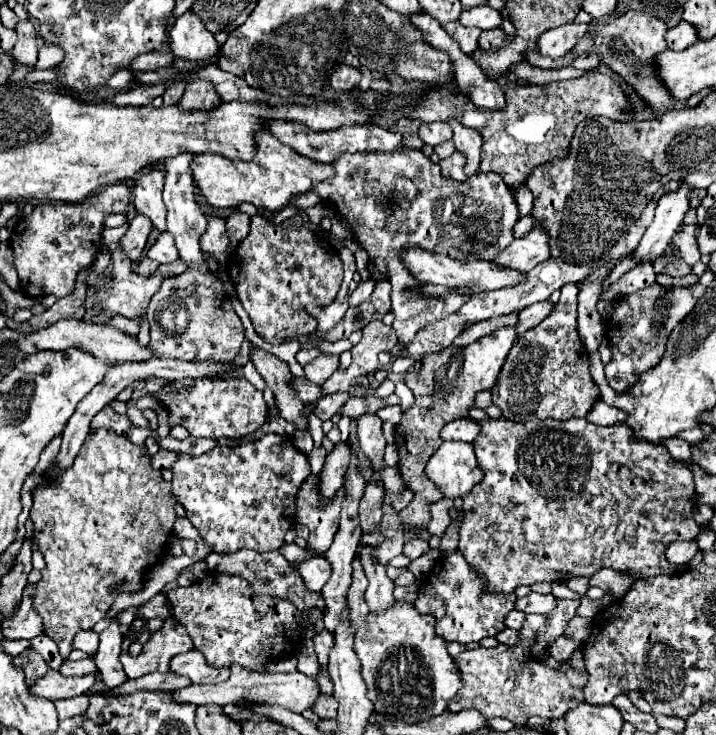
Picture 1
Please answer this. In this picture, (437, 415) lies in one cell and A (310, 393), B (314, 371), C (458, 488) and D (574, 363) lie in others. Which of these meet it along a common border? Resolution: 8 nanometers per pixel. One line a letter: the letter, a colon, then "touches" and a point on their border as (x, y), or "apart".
A: apart
B: apart
C: touches (427, 475)
D: touches (503, 363)

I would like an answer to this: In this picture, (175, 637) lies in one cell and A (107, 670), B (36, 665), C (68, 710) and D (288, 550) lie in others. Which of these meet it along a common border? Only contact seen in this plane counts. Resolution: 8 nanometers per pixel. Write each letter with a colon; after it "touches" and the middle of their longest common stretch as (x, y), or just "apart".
A: touches (122, 666)
B: apart
C: apart
D: apart

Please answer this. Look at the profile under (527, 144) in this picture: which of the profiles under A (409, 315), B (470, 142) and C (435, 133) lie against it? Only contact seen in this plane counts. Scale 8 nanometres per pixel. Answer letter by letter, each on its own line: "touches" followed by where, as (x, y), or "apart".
A: touches (501, 178)
B: touches (478, 133)
C: touches (434, 121)

